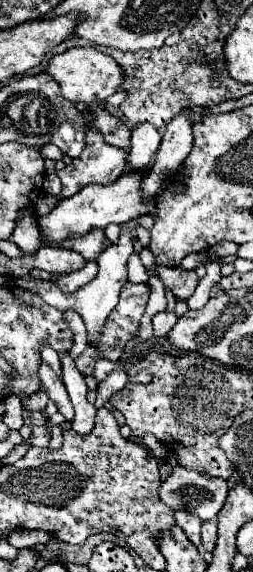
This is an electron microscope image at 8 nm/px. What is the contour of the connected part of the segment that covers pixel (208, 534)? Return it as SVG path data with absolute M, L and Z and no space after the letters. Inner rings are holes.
M217 518L203 522L201 540L203 540L203 548L205 548L207 552L213 552L213 548L215 548L215 540L217 540Z

